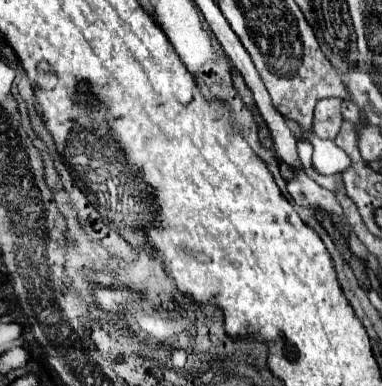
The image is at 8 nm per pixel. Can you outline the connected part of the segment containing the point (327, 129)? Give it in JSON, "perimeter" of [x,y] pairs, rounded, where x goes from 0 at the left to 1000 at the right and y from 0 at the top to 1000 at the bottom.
{"perimeter":[[[864,251],[864,256],[838,256],[827,267],[822,282],[822,324],[817,339],[838,355],[838,360],[874,360],[890,339],[895,324],[895,293],[890,293],[890,272],[901,262]]]}

